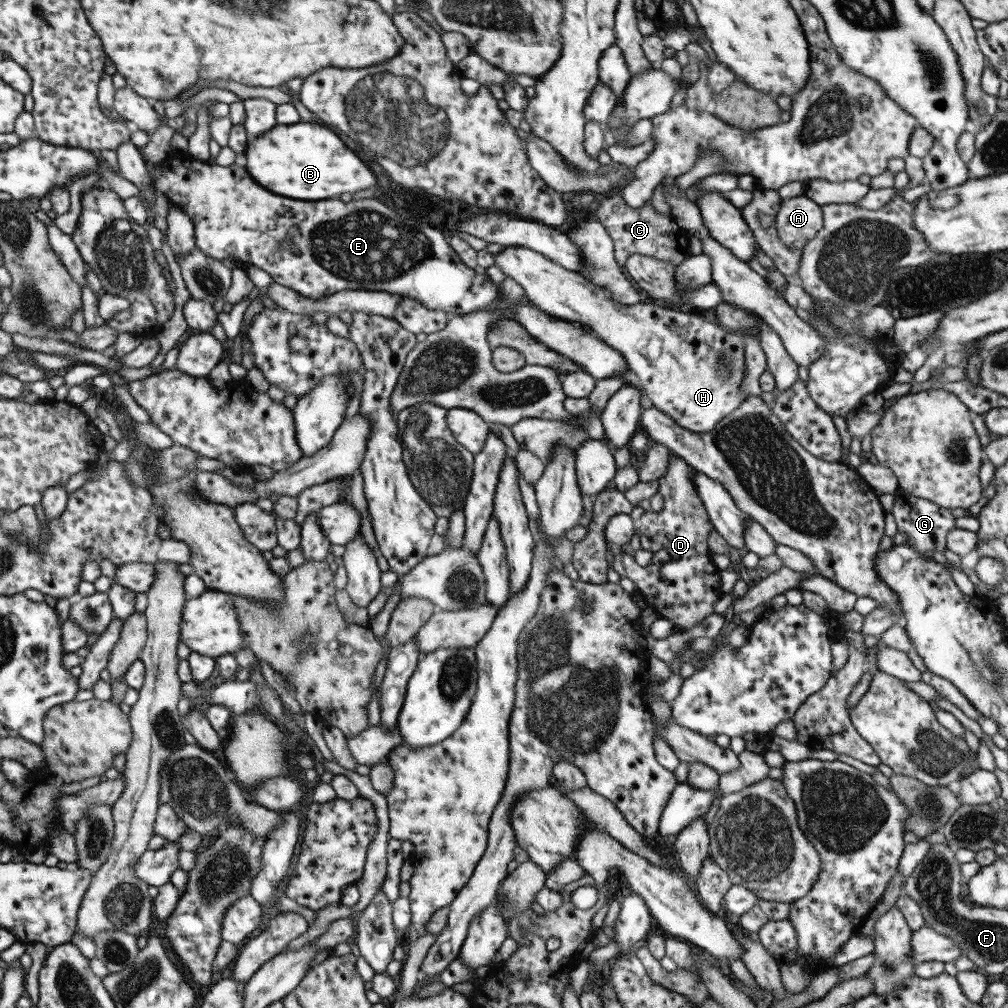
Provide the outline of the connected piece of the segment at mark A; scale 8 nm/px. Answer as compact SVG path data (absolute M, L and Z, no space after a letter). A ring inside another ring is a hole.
M801 196L783 199L774 220L777 238L787 247L801 249L822 225L820 206Z

